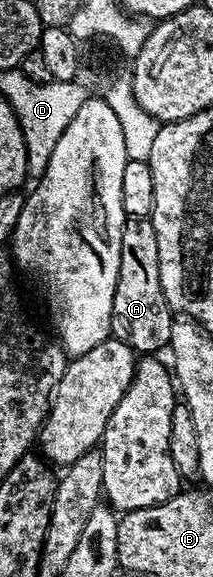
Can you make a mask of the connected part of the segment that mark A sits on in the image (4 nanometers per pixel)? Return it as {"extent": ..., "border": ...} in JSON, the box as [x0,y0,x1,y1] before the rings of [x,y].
{"extent":[111,217,174,356],"border":[[[125,217],[122,228],[122,252],[118,264],[118,284],[114,288],[114,308],[112,309],[111,337],[122,340],[140,356],[152,356],[169,345],[172,340],[172,324],[174,311],[168,307],[166,296],[162,292],[160,279],[160,265],[158,264],[158,236],[154,232],[151,217],[130,218]]]}

